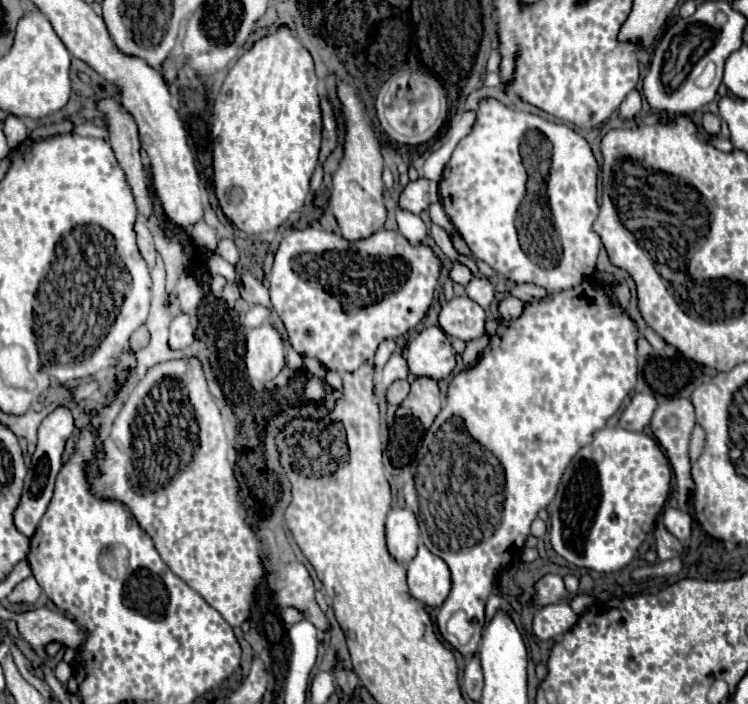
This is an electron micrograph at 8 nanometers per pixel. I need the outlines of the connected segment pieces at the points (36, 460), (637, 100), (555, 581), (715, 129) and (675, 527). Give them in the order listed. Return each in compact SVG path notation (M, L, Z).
M56 408L52 414L48 414L42 420L42 424L38 428L38 444L36 444L36 450L32 454L32 464L28 468L28 474L24 478L20 504L14 510L14 524L26 538L34 536L34 532L40 524L40 518L44 516L44 512L46 512L46 508L52 500L54 480L56 480L56 474L62 466L62 452L64 452L64 446L66 446L68 438L74 432L76 432L76 426L74 426L74 420L72 420L72 414L70 414L68 408Z
M632 90L624 98L624 102L620 104L620 116L622 118L634 118L640 112L640 108L642 108L642 96L638 90Z
M546 574L538 580L536 584L536 596L534 596L534 604L538 606L538 602L542 606L546 604L552 604L554 600L560 600L564 596L566 588L564 588L564 582L558 574Z
M704 114L704 130L708 136L720 134L720 118L714 114Z
M664 508L662 522L670 534L674 534L680 542L686 542L692 534L692 518L688 512L682 512L678 508Z

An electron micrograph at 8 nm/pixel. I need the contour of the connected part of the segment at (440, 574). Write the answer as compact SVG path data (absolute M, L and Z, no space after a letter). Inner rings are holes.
M420 544L418 554L408 564L408 586L416 600L438 608L450 592L450 570L440 556Z

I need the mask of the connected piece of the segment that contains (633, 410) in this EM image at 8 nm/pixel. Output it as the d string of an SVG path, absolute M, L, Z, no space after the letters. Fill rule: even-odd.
M638 392L632 396L630 406L622 412L620 426L626 430L640 432L650 424L656 408L658 408L658 402L656 402L654 392Z

